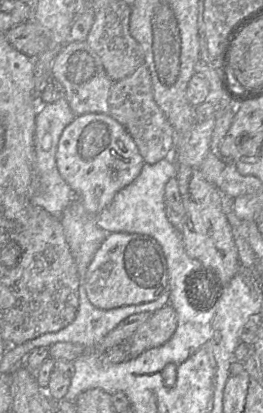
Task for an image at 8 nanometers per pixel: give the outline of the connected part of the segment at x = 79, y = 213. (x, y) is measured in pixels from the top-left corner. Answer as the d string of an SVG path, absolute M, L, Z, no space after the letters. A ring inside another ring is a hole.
M109 114L77 116L63 131L56 152L60 175L74 192L74 199L59 219L81 279L108 233L98 227L96 216L115 195L131 184L145 162L127 130Z

